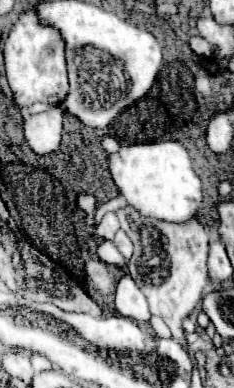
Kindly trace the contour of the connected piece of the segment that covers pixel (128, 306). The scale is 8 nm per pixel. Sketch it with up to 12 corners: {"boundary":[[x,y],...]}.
{"boundary":[[133,278],[117,284],[115,308],[121,316],[149,320],[149,306]]}

